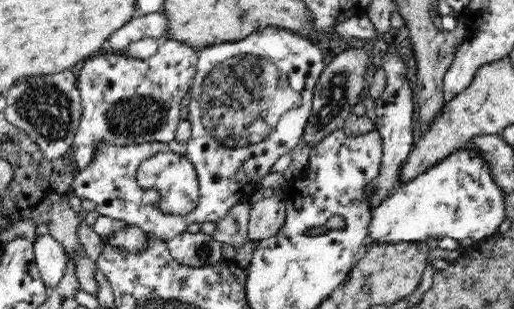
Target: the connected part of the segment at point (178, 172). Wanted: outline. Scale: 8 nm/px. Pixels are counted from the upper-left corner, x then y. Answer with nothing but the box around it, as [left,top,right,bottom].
[136,153,198,215]

